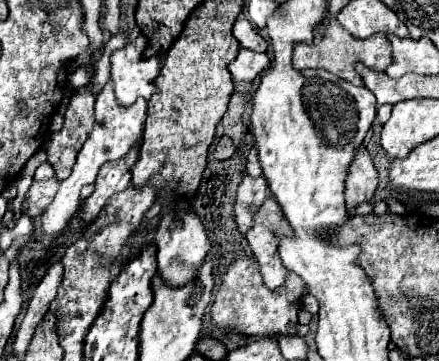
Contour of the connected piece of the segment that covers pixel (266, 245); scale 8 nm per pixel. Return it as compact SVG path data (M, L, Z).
M267 198L255 214L255 224L253 230L249 230L247 242L253 248L253 254L259 262L265 286L269 286L271 290L283 286L289 276L289 270L281 264L279 258L277 238L291 234L293 228L289 226L289 222L285 222L281 206L275 202L275 198Z

